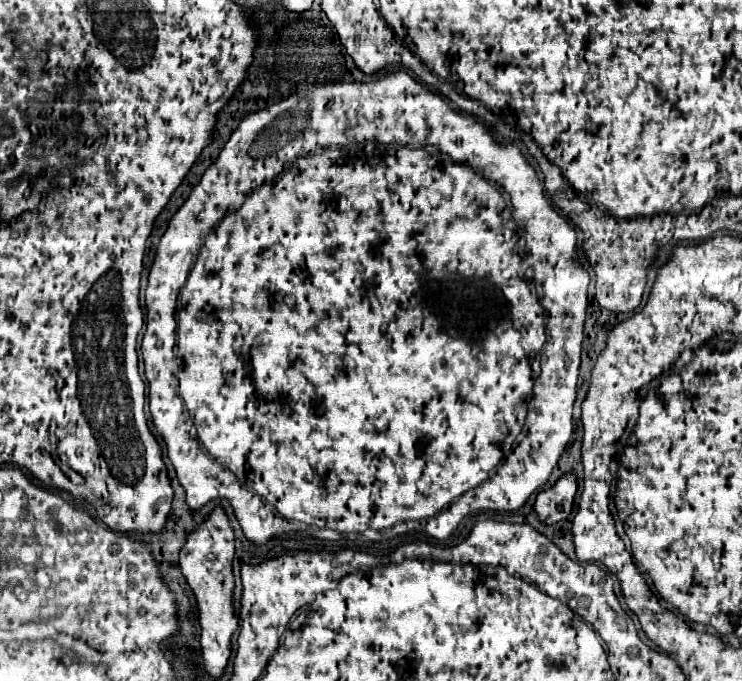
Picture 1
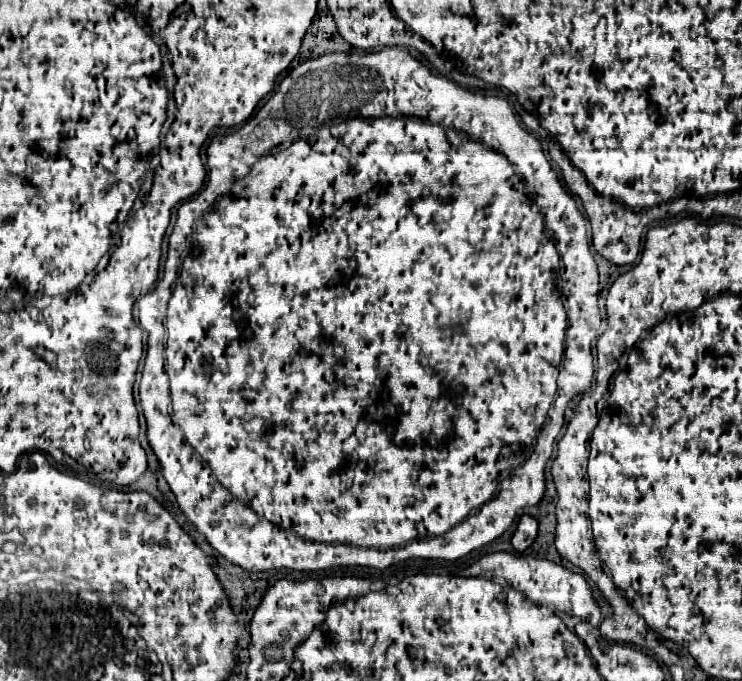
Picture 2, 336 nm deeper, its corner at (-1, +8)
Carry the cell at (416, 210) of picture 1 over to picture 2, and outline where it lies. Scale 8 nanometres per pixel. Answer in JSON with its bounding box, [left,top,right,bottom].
[139,47,602,571]

